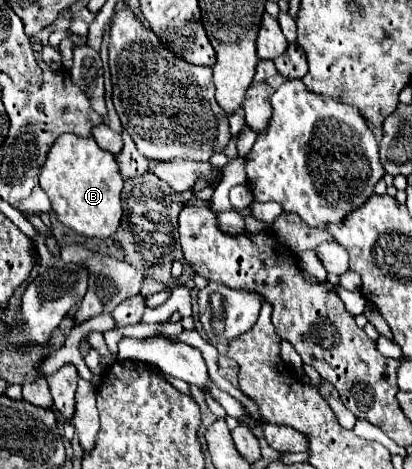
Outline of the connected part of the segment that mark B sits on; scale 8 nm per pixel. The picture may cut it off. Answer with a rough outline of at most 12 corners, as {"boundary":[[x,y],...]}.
{"boundary":[[63,134],[39,184],[59,222],[109,238],[123,178],[93,138]]}

